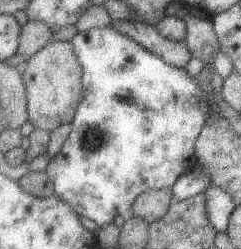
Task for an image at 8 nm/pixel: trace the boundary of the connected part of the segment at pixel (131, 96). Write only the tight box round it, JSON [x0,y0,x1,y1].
[48,26,214,227]

